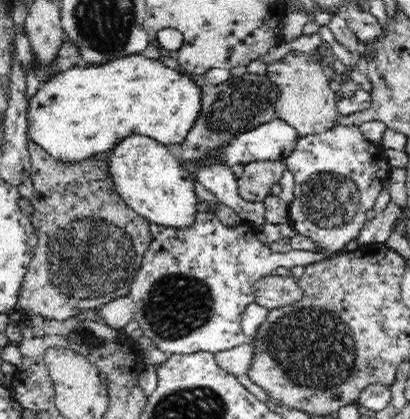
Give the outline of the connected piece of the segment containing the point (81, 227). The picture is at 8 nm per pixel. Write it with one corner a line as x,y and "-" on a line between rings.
34,141
28,142
27,149
34,192
29,198
21,197
19,207
33,224
37,247
19,289
17,308
38,317
66,321
81,311
97,310
110,301
128,296
145,250
152,242
152,232
150,222
133,211
115,190
109,175
109,162
95,158
55,159

